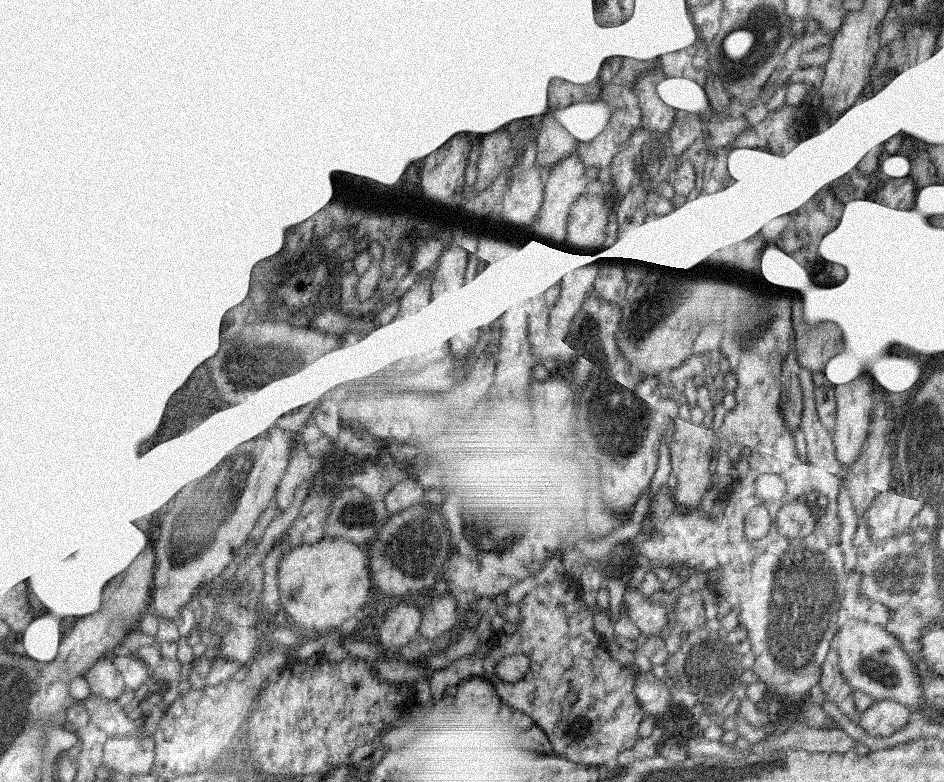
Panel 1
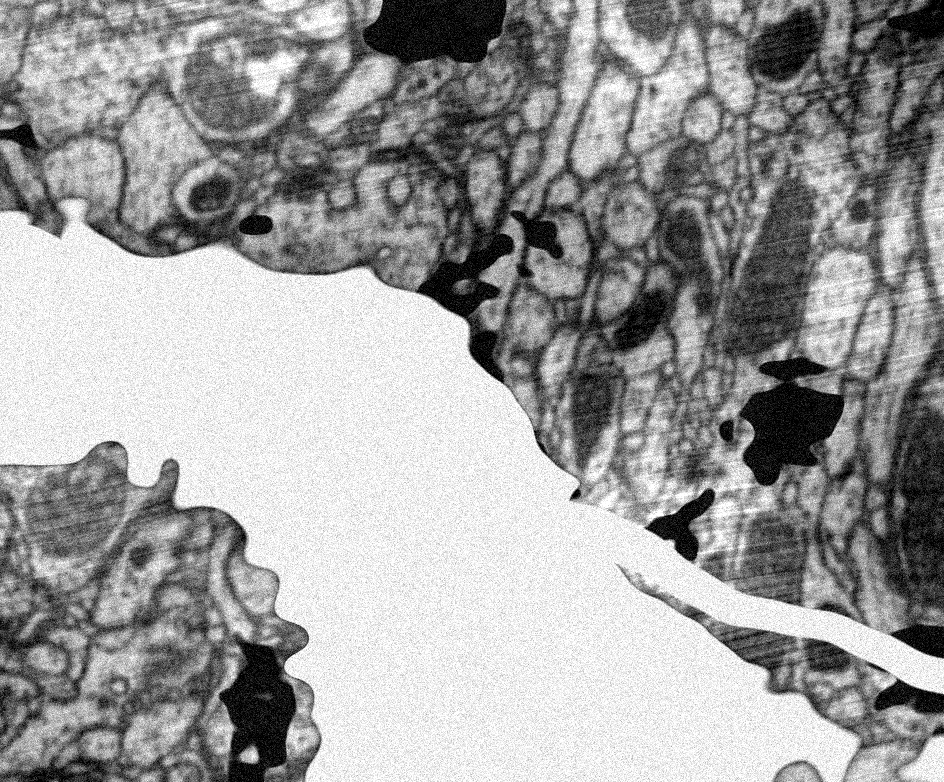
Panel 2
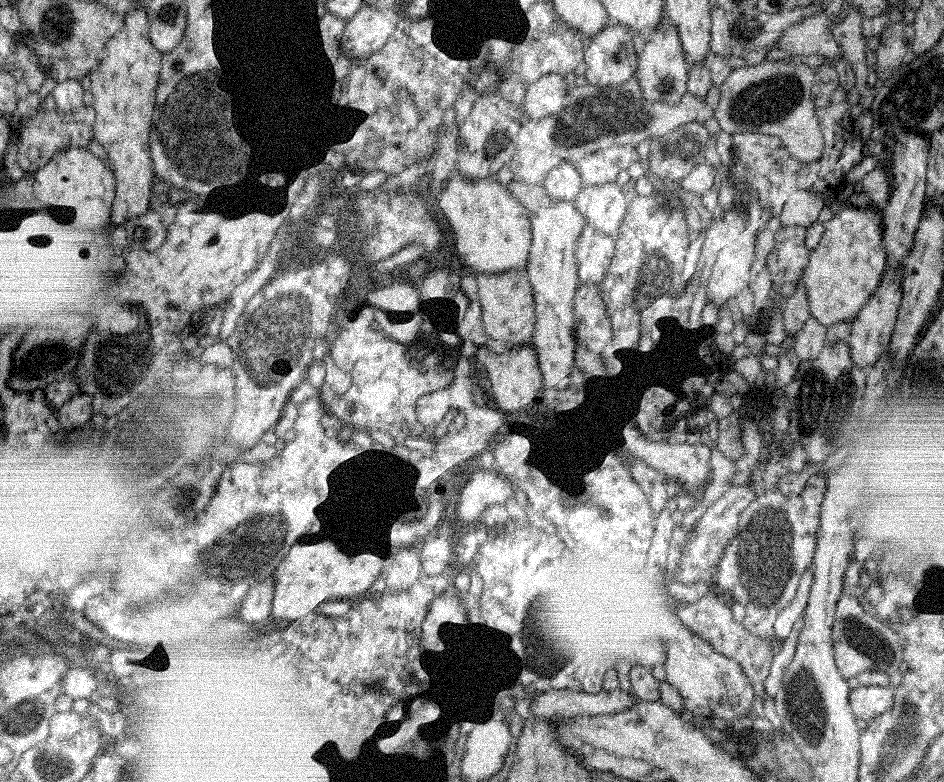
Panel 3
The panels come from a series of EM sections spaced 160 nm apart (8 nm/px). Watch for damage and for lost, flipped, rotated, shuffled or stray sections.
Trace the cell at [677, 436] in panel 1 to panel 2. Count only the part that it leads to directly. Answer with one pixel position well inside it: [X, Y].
[644, 471]

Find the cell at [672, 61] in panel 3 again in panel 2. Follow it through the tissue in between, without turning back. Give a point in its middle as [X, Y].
[702, 123]

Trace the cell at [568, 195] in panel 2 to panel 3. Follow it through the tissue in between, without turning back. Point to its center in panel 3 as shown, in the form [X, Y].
[564, 183]

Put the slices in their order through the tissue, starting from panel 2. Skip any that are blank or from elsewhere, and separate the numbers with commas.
2, 1, 3

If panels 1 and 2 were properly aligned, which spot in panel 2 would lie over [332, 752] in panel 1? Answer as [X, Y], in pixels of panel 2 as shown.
[292, 735]

